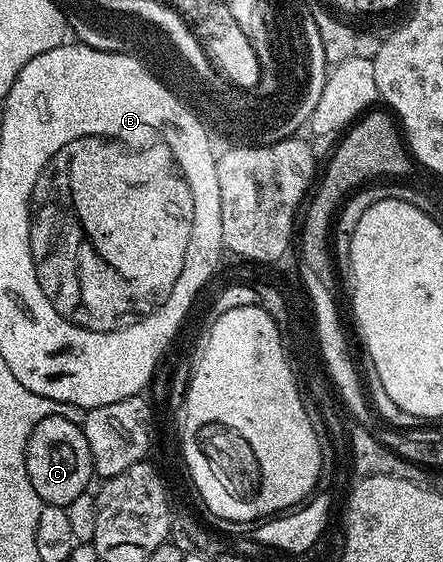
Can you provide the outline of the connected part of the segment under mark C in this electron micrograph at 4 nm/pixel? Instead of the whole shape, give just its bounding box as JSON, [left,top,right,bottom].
[26,412,94,507]

